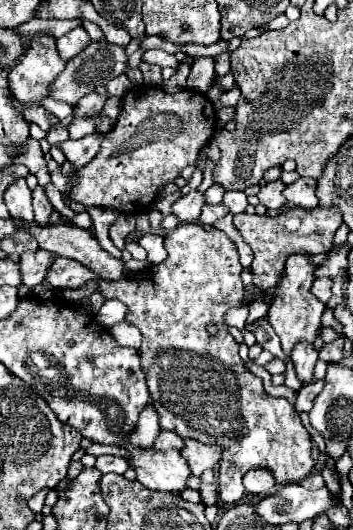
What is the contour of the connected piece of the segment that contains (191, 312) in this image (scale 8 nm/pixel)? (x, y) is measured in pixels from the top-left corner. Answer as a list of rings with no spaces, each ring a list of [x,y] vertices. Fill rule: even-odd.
[[[180,224],[180,228],[174,228],[166,234],[166,240],[164,240],[164,246],[166,246],[166,252],[168,252],[168,258],[156,266],[148,266],[144,268],[142,272],[132,272],[132,276],[126,276],[122,280],[102,280],[100,276],[96,276],[90,268],[86,268],[84,264],[78,264],[78,260],[70,260],[70,258],[56,258],[56,262],[52,264],[46,280],[52,288],[58,288],[58,290],[66,290],[66,288],[82,288],[86,282],[96,282],[98,284],[98,292],[110,300],[110,298],[116,298],[120,302],[124,302],[128,306],[128,314],[126,314],[126,322],[134,324],[140,332],[142,332],[142,346],[138,348],[138,354],[140,354],[140,360],[142,360],[142,370],[146,374],[146,384],[148,384],[148,390],[150,390],[150,396],[152,396],[152,404],[158,412],[158,422],[160,422],[160,428],[162,430],[172,430],[176,434],[180,434],[182,438],[194,438],[194,440],[200,440],[200,442],[208,442],[208,444],[220,444],[224,454],[220,458],[220,472],[218,472],[218,494],[220,494],[220,500],[224,504],[234,504],[242,498],[244,494],[244,486],[242,486],[242,476],[252,470],[252,468],[266,468],[274,474],[276,478],[276,484],[278,486],[284,486],[284,484],[292,484],[292,482],[300,482],[304,480],[312,470],[314,470],[314,460],[312,460],[312,442],[310,442],[310,436],[300,420],[300,416],[294,412],[294,406],[286,400],[286,398],[274,398],[270,396],[266,390],[264,390],[264,384],[262,384],[262,378],[254,376],[250,370],[246,370],[244,362],[240,360],[238,356],[238,344],[236,340],[232,338],[232,334],[228,332],[228,326],[224,322],[224,314],[228,308],[236,308],[236,306],[244,306],[244,284],[240,280],[240,274],[242,274],[242,266],[238,262],[238,250],[234,246],[234,242],[220,230],[204,230],[202,224]],[[206,324],[216,324],[220,328],[220,332],[216,336],[208,336],[206,332]]]

